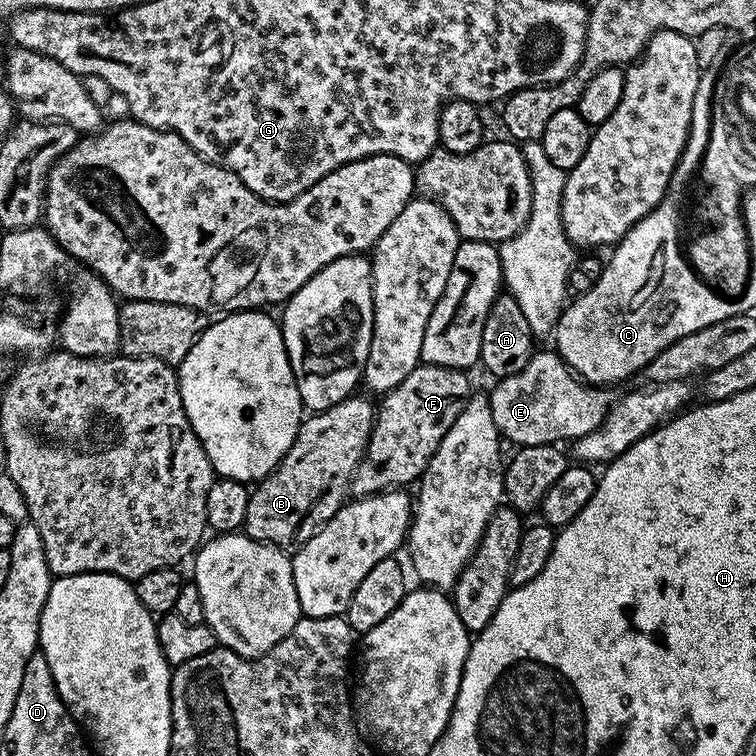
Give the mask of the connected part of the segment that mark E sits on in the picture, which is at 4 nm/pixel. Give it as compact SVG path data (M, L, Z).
M555 350L549 352L537 351L528 359L528 365L518 374L501 376L488 392L488 401L494 414L494 426L500 431L501 437L508 440L512 446L525 448L526 446L542 446L543 444L559 445L560 440L575 442L586 434L590 434L606 418L612 407L613 397L608 397L609 389L604 386L593 386L577 378L572 369L564 363L560 353Z

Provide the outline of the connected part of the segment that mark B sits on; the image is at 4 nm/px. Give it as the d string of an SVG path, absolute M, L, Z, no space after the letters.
M353 394L324 412L309 415L301 423L290 450L280 459L275 470L251 489L242 529L243 535L251 540L257 540L259 544L272 544L281 550L295 550L307 542L318 529L323 528L326 522L330 522L330 518L334 518L334 514L346 503L352 475L364 456L372 433L372 424L376 420L374 404L367 400L367 395L360 395Z

